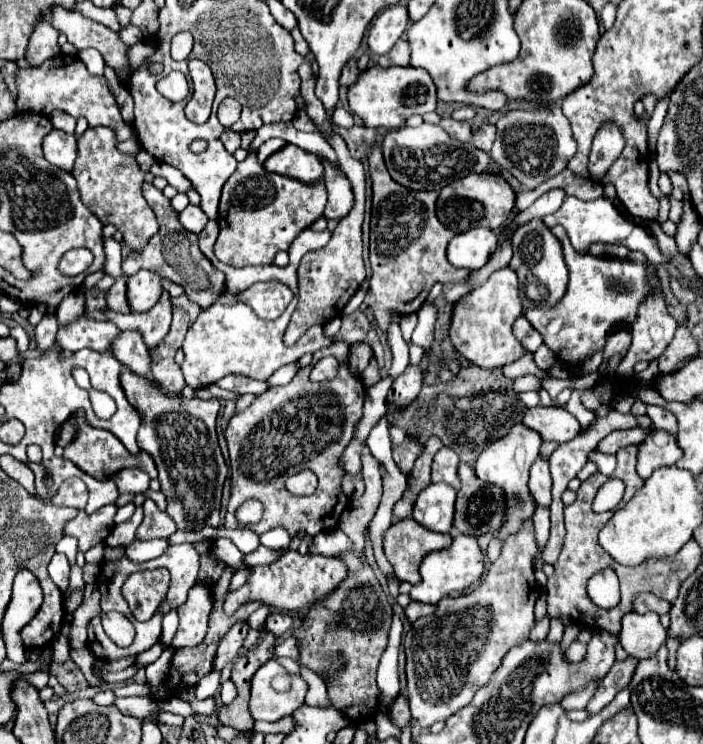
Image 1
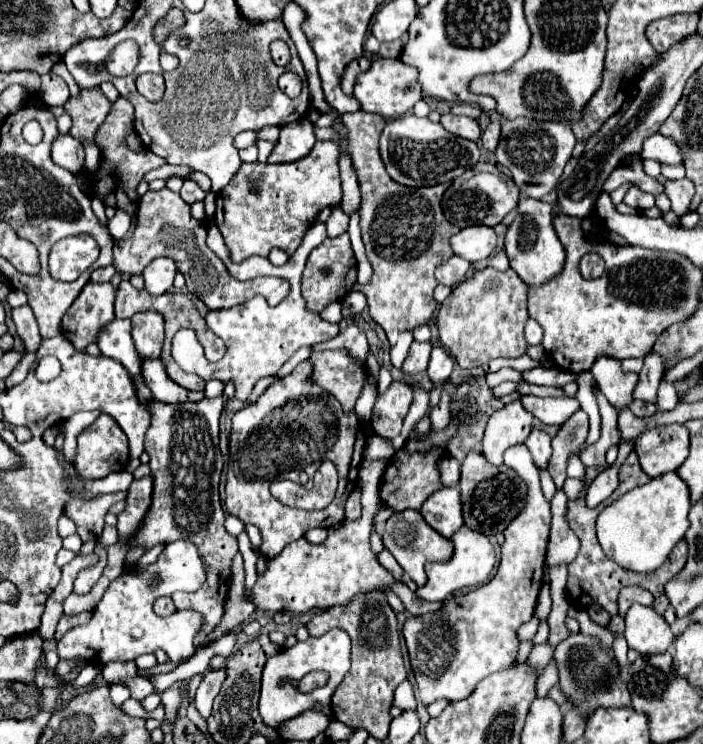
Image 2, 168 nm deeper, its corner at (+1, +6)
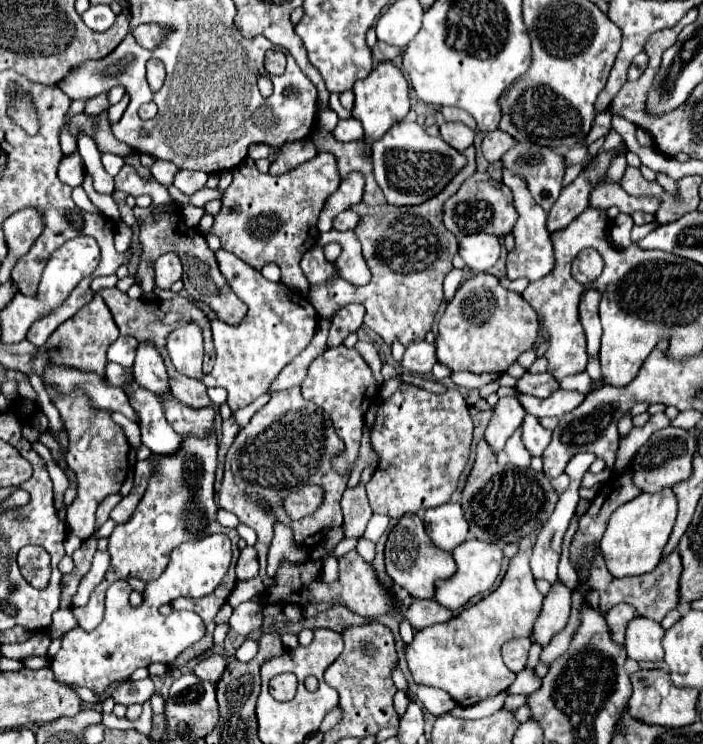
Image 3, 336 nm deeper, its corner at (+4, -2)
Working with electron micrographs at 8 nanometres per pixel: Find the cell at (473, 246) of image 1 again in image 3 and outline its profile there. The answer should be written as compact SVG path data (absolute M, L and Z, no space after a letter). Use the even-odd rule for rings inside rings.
M488 233L466 235L460 239L458 253L470 271L488 271L500 257L500 241Z

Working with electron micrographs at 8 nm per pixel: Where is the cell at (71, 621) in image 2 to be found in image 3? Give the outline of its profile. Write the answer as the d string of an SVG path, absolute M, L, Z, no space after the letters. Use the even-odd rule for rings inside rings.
M58 609L54 615L52 615L52 625L48 627L48 637L50 639L60 639L64 637L68 631L76 629L78 627L78 621L74 619L72 611L70 609Z

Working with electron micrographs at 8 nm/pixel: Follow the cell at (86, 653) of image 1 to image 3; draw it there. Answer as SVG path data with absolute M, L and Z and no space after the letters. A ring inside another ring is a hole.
M142 679L142 681L122 681L112 693L110 697L114 699L114 703L122 703L122 705L132 705L132 703L144 703L154 695L154 683L152 679Z

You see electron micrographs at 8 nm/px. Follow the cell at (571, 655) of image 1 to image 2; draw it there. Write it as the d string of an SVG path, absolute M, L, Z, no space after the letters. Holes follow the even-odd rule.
M554 659L548 663L544 672L540 675L536 682L536 693L538 698L545 697L549 690L558 682L558 667Z

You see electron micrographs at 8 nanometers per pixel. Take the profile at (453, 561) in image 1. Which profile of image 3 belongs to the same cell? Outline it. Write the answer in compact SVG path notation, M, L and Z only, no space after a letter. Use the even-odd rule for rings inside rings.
M466 539L452 551L452 555L458 565L458 571L450 579L438 579L434 599L440 605L444 605L446 609L458 611L468 599L472 599L474 595L480 595L482 591L488 591L494 585L494 581L500 573L500 565L502 565L502 551L495 543L482 543L478 539Z

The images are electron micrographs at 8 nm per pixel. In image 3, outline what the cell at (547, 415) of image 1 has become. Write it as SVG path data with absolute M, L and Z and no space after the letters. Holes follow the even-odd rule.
M558 389L548 399L536 399L532 395L518 395L518 401L526 409L526 413L542 419L542 417L562 417L570 413L574 407L578 407L584 401L584 395Z

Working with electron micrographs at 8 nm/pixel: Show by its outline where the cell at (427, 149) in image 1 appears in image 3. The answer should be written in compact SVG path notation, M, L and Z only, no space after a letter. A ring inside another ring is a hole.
M410 121L396 123L390 131L386 131L386 135L382 139L374 141L372 143L372 159L374 159L374 177L390 205L418 205L418 203L428 201L430 197L438 195L450 183L450 179L466 165L466 157L460 151L450 147L440 137L428 135L422 125L410 123Z

